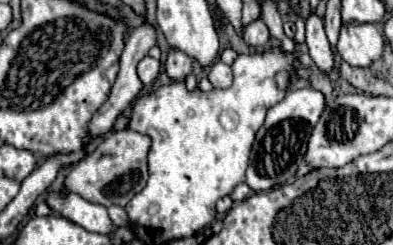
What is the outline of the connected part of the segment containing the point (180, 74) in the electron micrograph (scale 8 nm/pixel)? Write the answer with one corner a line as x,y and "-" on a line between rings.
174,49
168,53
164,69
172,81
184,81
192,73
192,59
186,57
186,53

